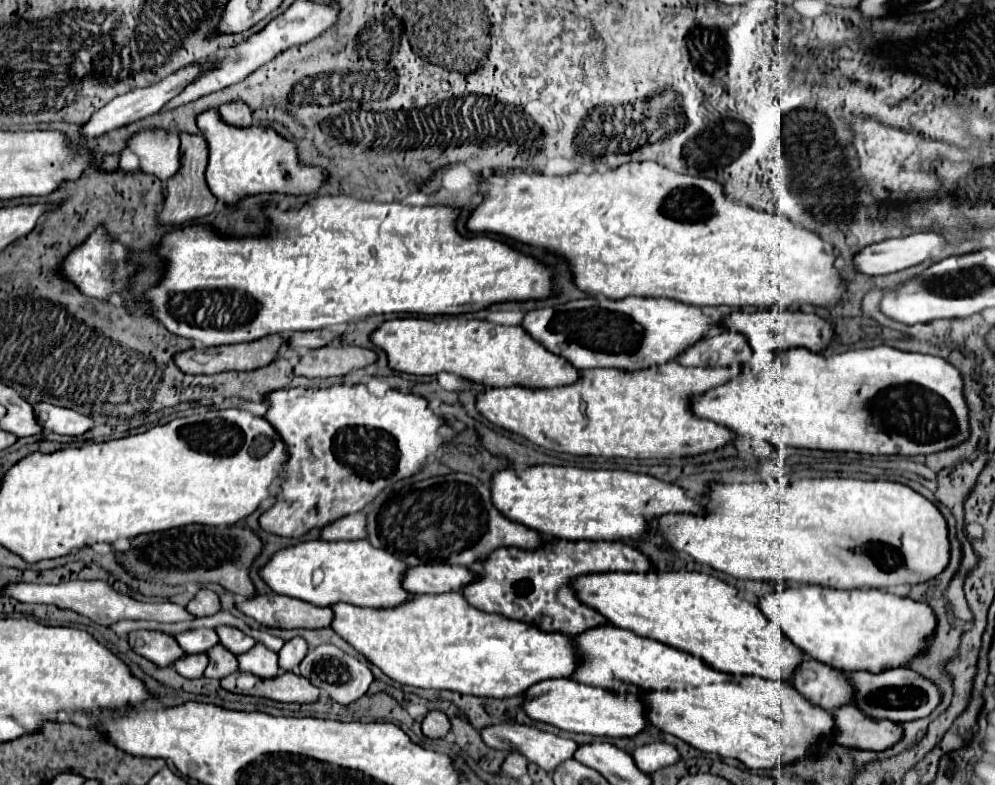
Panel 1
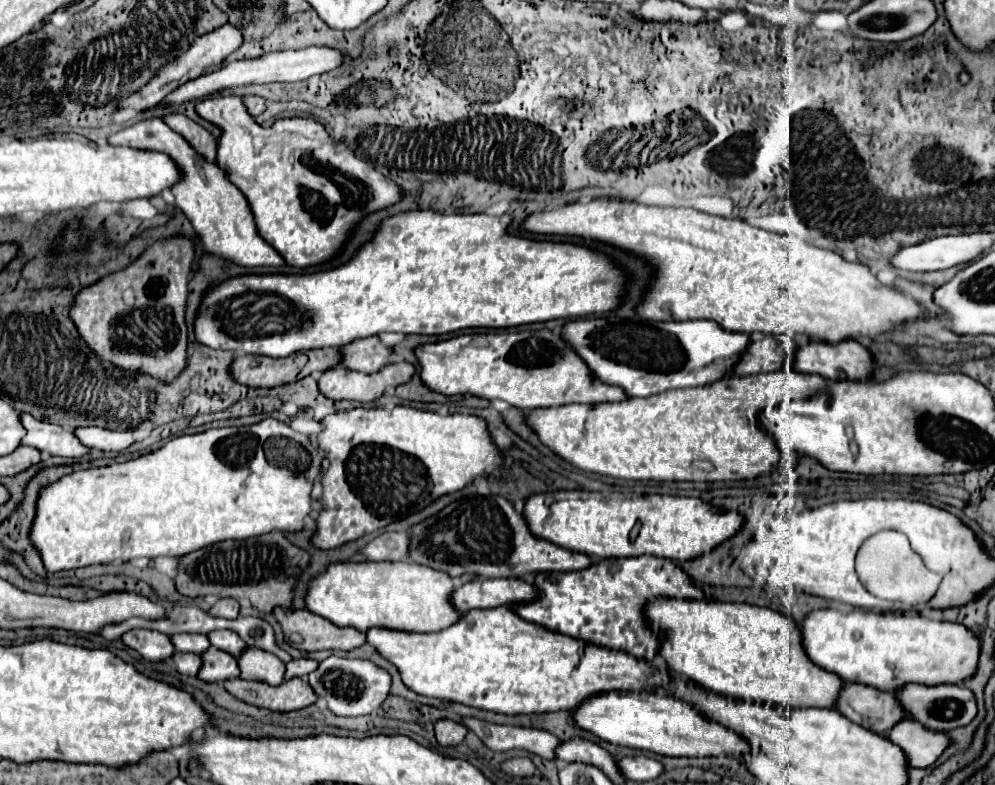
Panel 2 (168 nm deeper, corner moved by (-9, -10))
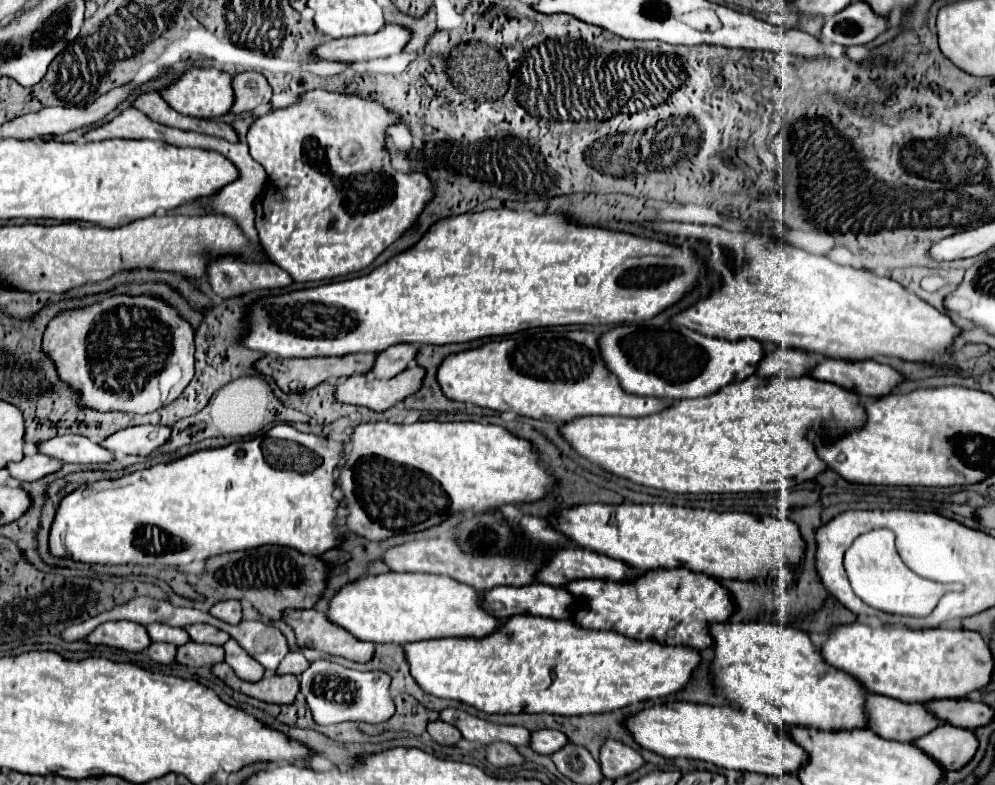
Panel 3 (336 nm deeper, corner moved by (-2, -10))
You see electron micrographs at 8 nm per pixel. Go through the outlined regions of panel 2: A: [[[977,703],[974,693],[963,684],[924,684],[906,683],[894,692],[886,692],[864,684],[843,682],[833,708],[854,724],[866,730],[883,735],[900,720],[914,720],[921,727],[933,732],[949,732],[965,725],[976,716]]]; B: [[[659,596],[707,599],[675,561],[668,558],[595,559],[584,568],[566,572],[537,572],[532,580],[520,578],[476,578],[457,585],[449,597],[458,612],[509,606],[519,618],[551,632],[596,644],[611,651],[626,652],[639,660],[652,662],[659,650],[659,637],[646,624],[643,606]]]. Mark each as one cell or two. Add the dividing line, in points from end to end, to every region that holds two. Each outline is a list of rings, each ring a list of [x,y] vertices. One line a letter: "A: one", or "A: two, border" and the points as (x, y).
A: two, border (894, 692), (894, 697), (907, 718)
B: two, border (531, 580), (535, 595), (527, 601), (512, 603), (509, 606)

